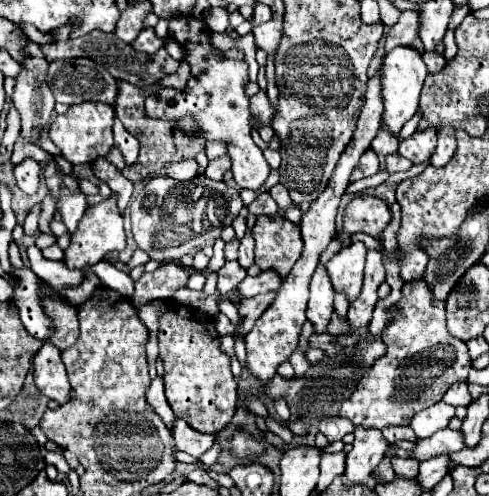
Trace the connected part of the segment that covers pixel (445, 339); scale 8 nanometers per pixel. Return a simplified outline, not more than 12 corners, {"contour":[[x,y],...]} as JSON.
{"contour":[[405,283],[339,417],[407,425],[471,369],[445,303]]}

